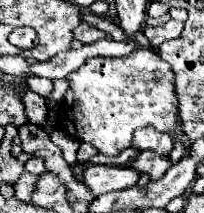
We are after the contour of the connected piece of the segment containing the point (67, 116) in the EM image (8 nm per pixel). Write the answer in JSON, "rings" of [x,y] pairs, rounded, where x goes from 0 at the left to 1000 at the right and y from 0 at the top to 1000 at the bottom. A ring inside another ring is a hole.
{"rings":[[[721,225],[662,235],[632,263],[593,272],[436,272],[397,319],[328,347],[338,413],[309,469],[309,516],[289,526],[289,582],[319,620],[377,657],[407,657],[466,685],[515,732],[574,732],[603,704],[642,695],[652,620],[672,601],[750,592],[789,620],[848,629],[868,601],[868,460],[848,404],[848,338],[809,282],[770,244]]]}

